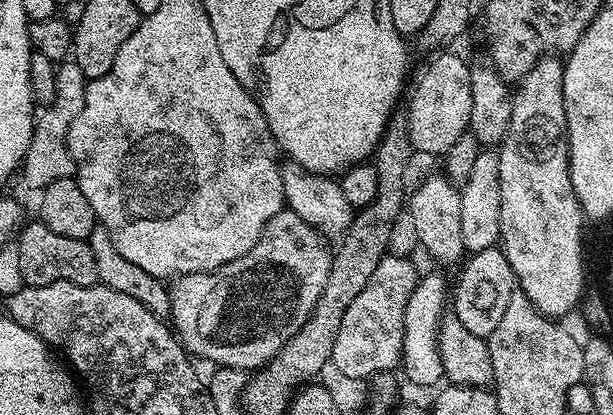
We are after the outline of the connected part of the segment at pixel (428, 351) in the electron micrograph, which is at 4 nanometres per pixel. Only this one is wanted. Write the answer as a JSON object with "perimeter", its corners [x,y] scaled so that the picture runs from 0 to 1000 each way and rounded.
{"perimeter":[[[715,658],[684,665],[682,687],[672,701],[666,740],[659,749],[659,827],[656,829],[654,887],[662,887],[662,908],[675,928],[713,930],[723,916],[718,795],[731,745],[728,677]]]}

